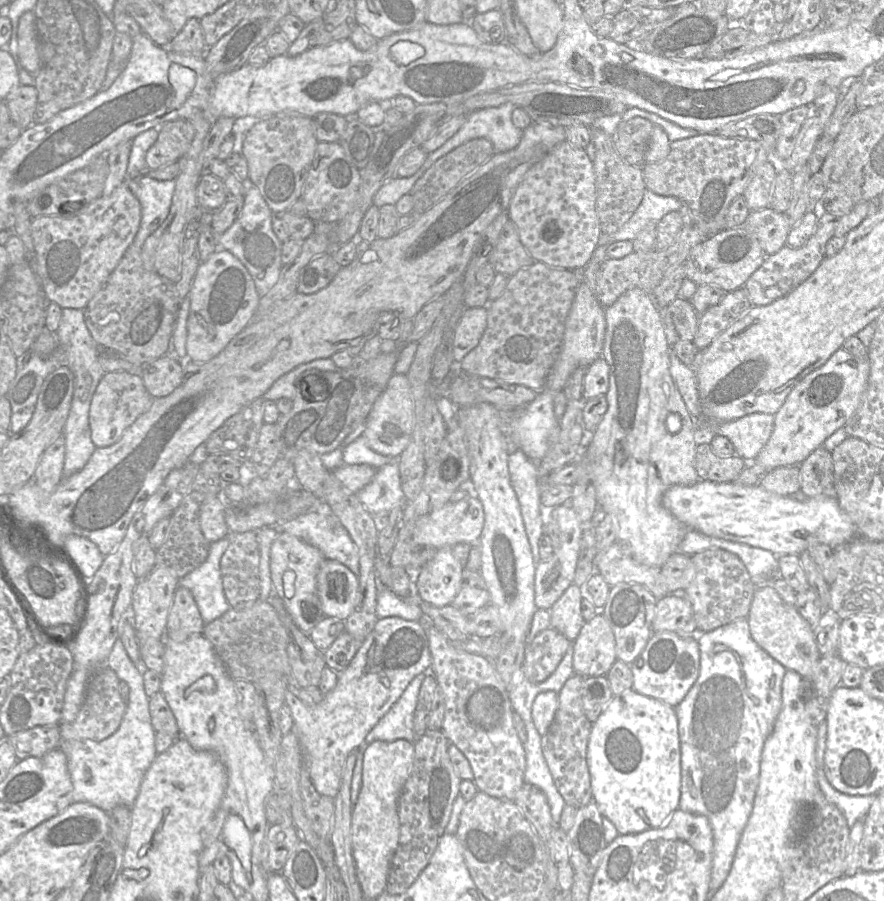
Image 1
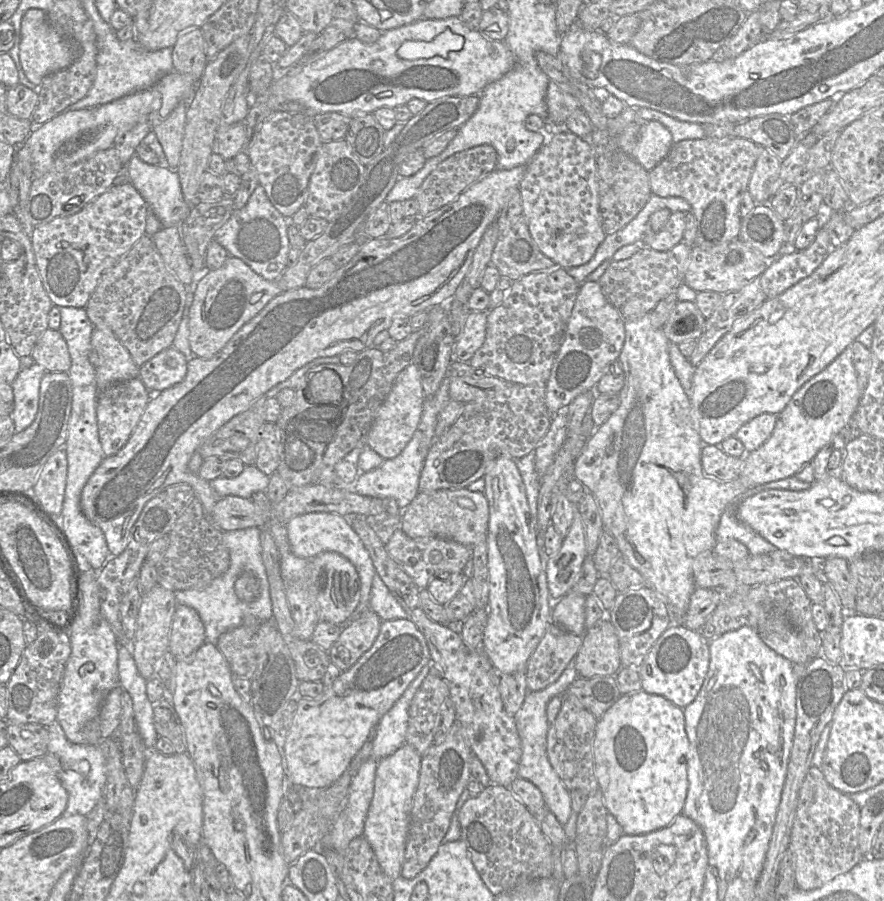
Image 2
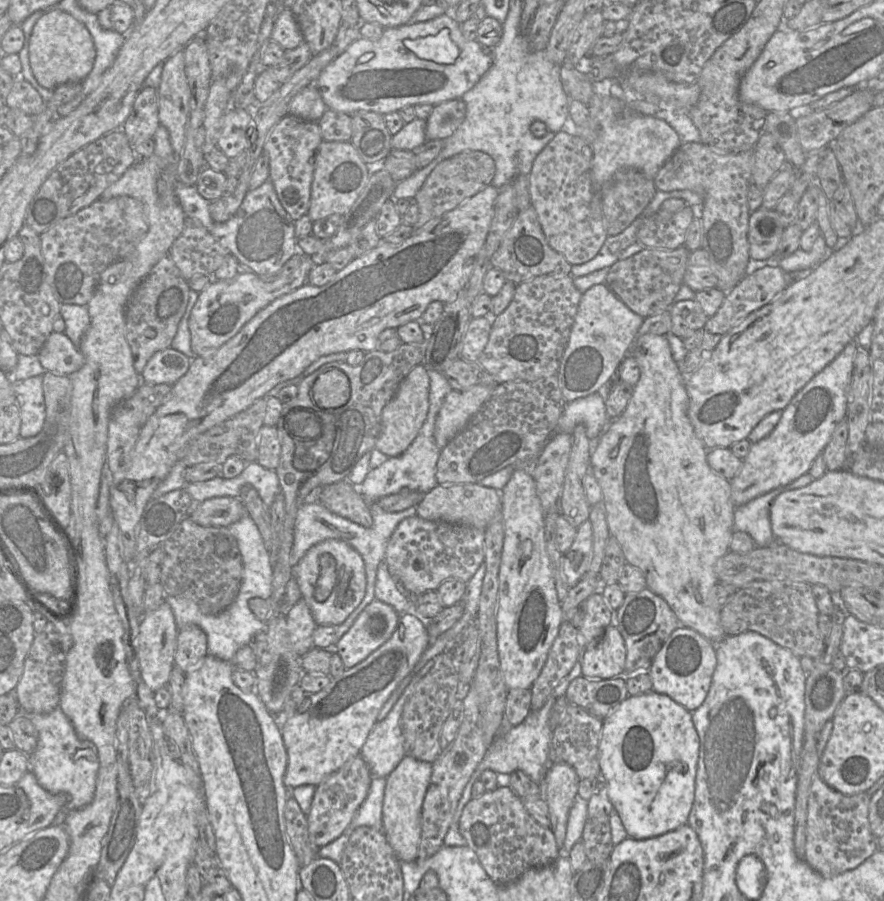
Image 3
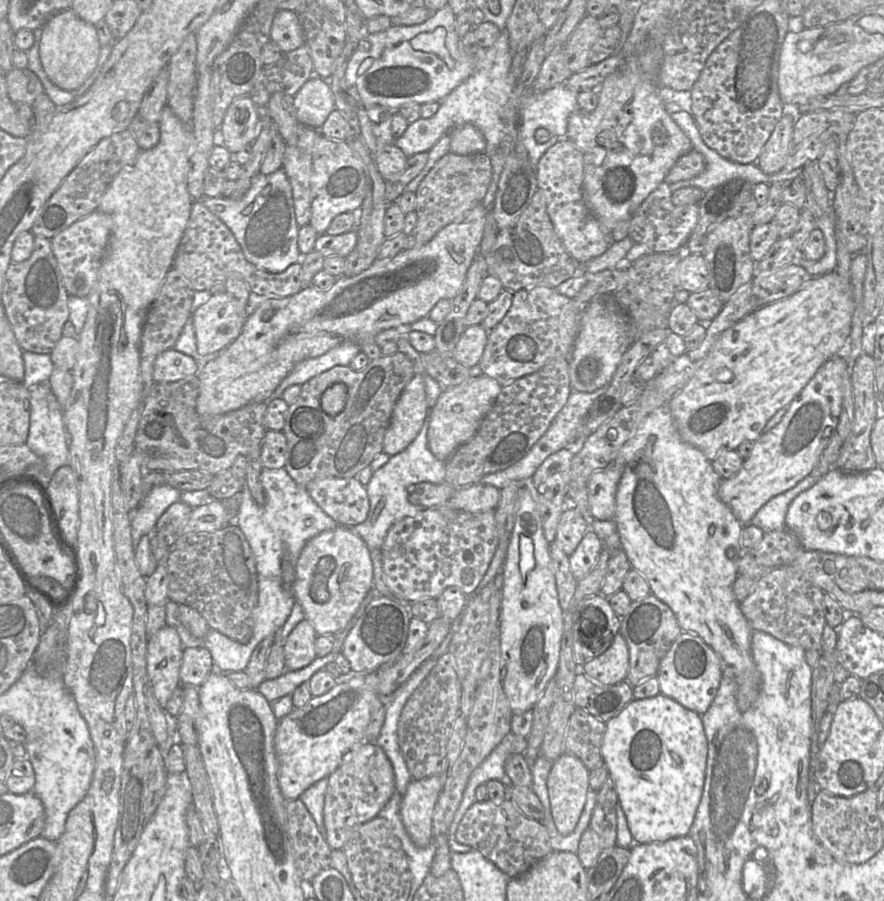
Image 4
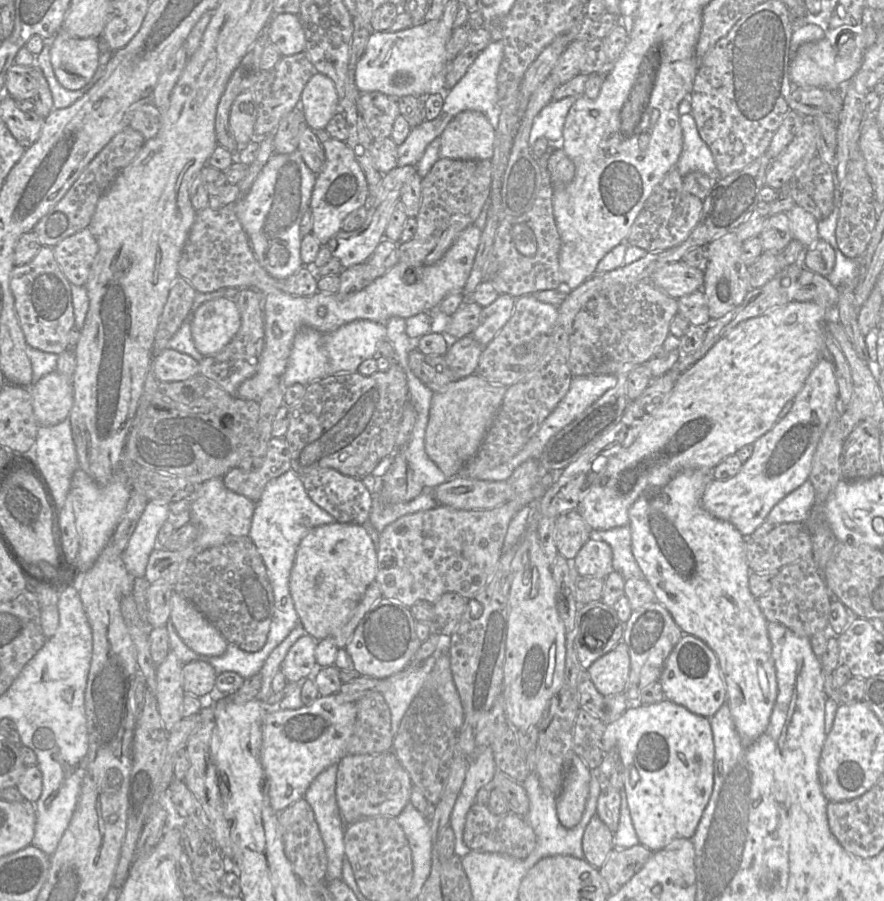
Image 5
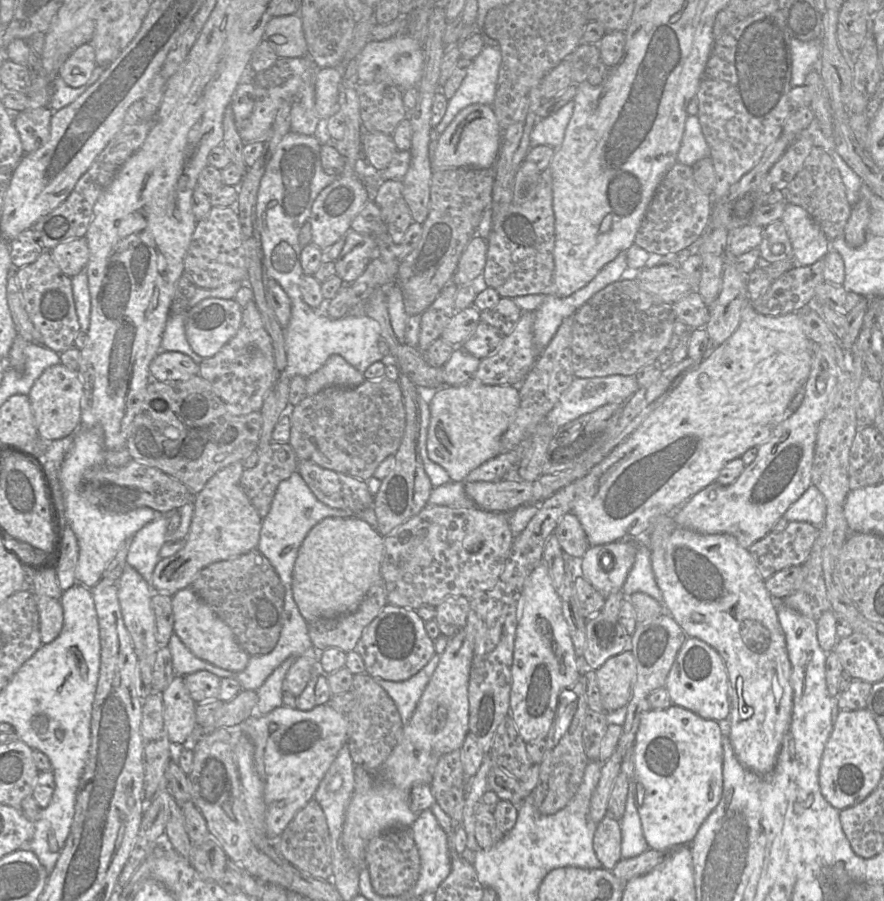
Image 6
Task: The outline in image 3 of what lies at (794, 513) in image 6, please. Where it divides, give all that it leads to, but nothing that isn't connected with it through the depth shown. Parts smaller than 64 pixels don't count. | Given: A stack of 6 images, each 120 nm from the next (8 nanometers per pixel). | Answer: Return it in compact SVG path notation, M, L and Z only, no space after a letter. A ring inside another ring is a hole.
M803 474L793 482L775 488L760 495L746 504L737 506L734 510L734 529L748 533L757 547L766 547L774 543L769 511L772 501L782 492L802 488L815 479L809 474Z

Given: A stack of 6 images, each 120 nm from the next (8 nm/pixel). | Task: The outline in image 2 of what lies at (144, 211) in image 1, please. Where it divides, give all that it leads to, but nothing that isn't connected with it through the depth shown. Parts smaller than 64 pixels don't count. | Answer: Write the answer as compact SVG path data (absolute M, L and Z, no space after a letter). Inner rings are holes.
M153 130L145 136L142 143L155 152L160 163L158 165L147 164L135 154L126 165L126 175L145 199L149 211L159 219L163 227L180 225L189 216L192 206L184 199L178 173L175 169L166 166L164 150Z

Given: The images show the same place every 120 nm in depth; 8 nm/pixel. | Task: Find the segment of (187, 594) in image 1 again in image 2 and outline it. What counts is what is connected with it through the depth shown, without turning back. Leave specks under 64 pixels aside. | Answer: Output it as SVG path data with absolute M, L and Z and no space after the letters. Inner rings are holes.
M178 604L173 615L168 647L176 661L192 657L205 642L205 628L196 610Z

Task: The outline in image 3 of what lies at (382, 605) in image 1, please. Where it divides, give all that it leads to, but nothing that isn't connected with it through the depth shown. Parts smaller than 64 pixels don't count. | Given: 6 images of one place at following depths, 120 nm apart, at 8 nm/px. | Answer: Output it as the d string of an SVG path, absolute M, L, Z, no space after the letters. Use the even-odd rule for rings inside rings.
M381 562L377 569L375 599L391 605L400 615L416 613L415 600L401 588L385 562Z

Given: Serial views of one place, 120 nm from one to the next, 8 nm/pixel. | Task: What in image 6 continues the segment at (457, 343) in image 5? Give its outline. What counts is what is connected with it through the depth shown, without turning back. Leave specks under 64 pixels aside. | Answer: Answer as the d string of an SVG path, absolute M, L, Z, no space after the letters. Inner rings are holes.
M461 346L455 347L449 360L443 366L445 385L458 386L475 378L480 361Z

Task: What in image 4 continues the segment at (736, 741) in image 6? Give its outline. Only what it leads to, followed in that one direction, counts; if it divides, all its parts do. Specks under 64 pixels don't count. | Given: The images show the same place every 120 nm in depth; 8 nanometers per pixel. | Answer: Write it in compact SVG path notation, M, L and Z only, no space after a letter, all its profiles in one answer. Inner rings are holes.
M668 405L655 409L644 419L635 435L619 450L615 464L623 466L623 473L613 520L631 568L639 571L646 578L651 593L669 606L682 631L699 635L720 657L736 680L738 708L748 710L759 696L761 674L751 654L754 630L733 593L738 561L745 551L741 545L744 525L718 496L721 477L700 449L681 438Z

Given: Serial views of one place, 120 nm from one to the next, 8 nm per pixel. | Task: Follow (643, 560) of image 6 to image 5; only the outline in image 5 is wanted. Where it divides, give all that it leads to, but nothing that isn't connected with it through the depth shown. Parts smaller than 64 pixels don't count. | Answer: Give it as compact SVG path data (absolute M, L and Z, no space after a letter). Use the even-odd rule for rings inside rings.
M628 525L609 530L591 530L590 538L609 544L612 550L613 568L625 580L644 578L644 574L632 553L631 531Z

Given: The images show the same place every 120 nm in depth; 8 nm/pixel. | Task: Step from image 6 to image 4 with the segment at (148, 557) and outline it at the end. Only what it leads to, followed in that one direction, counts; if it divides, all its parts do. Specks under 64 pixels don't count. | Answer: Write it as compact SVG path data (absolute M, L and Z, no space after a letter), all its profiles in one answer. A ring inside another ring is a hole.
M155 485L144 496L131 518L131 535L134 548L140 539L155 529L159 517L167 508L180 500L181 491L168 485Z

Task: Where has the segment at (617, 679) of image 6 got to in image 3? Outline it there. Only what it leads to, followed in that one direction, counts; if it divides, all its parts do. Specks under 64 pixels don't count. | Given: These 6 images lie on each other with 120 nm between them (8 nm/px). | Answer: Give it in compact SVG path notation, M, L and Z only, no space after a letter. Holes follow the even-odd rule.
M609 625L602 638L594 645L586 647L580 658L581 675L589 679L609 679L609 678L625 678L630 675L625 671L626 648L624 640L618 628Z

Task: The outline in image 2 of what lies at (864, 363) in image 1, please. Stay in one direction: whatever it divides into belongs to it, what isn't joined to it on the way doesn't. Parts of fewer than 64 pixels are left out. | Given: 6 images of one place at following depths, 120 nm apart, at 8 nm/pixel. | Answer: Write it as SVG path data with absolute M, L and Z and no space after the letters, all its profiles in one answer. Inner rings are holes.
M845 348L826 368L813 376L792 396L784 410L777 416L777 421L768 440L758 449L746 453L743 457L742 472L739 476L743 484L750 488L776 480L794 476L804 465L811 463L818 451L834 435L842 433L850 426L862 396L858 376L853 364L853 350Z

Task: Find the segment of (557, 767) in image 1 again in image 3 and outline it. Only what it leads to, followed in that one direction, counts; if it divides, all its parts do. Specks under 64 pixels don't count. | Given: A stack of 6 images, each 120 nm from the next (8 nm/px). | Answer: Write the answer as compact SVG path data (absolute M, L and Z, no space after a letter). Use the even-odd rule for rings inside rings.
M568 704L562 720L552 731L549 763L570 765L575 769L580 780L600 777L598 749L602 727L603 720L576 705Z

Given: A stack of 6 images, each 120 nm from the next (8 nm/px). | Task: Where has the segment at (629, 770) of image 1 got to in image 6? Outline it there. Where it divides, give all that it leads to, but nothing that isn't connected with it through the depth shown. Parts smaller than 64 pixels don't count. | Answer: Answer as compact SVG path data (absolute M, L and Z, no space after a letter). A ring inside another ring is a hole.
M671 704L665 709L644 712L633 744L634 800L643 836L649 848L670 851L689 845L698 829L719 803L723 791L723 735L724 725L704 719L693 711Z

